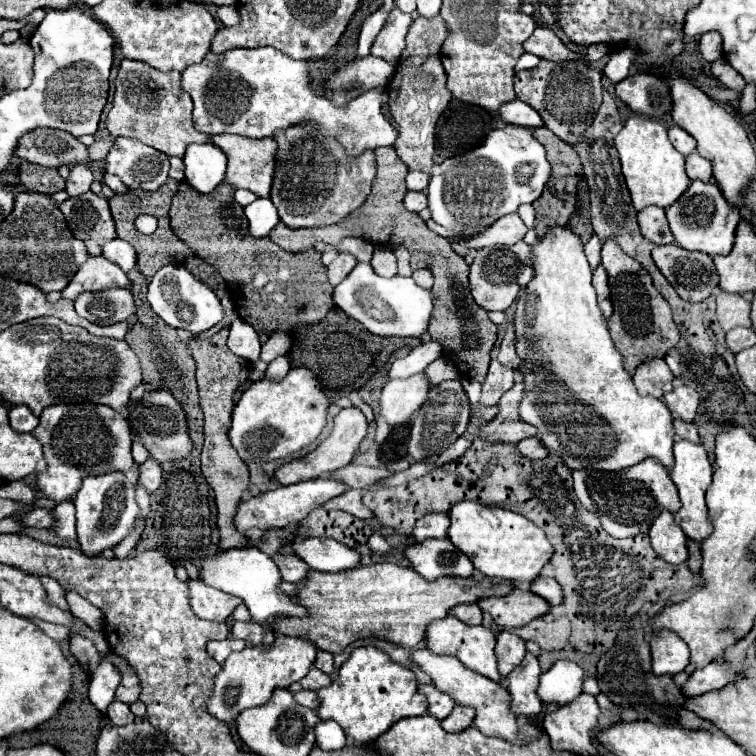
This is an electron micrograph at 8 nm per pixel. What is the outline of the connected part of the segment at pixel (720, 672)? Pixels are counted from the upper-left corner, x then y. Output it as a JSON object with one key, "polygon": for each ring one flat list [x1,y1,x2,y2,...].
{"polygon":[[712,662,690,674,686,684,682,686,682,694,688,698,696,698,710,690,720,690,726,684,730,684,732,680,734,680,734,670,730,668,730,664]]}

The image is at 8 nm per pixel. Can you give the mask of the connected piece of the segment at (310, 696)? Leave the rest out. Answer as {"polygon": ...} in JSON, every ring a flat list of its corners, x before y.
{"polygon":[[304,690,304,692,294,692,294,698,298,700,298,704,306,706,306,708,318,708,318,698,316,698,316,692,310,692,310,690]]}

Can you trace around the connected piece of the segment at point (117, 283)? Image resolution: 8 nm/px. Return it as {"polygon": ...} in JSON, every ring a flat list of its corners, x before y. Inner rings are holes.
{"polygon":[[90,256,80,270,76,272,76,276,72,278,72,282,60,292,62,298,66,300,76,300,76,296,80,296,82,292,102,292,108,288,132,288,132,282,128,280,126,272,108,262,104,256]]}

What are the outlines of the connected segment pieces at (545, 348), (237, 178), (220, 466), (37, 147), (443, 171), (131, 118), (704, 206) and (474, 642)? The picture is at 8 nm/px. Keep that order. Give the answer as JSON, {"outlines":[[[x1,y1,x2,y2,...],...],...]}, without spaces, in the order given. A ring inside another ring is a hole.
{"outlines":[[[554,226,534,246,534,278,520,292,514,312,516,326,516,354,522,358,520,374,524,382,522,402,518,414,538,432,536,438,556,452,564,466,596,468,596,470,624,470,644,458,656,458,662,466,672,468,674,428,672,414,666,404,654,396,640,396,632,376,624,370,624,358,612,344,606,318,596,304,596,290,592,288,592,270,582,250,580,238,570,228]],[[220,134,210,138,212,144,220,146,228,158,228,168,226,168,226,182,232,184,234,188,246,188,254,192,258,198,270,198,270,188,274,180,274,168,276,168,276,140,274,138,244,138,244,136,234,136,234,134]],[[222,328,210,338,192,338,190,350,196,360,196,380,198,380,198,394,200,394,200,406,204,412,204,448,202,448,202,474,208,480,210,488,216,494,218,504,218,530,220,530,220,552,232,550,232,548,244,548,248,546,248,538,236,530,234,516,238,504,244,500,250,478,248,478,248,466,240,460,236,450,232,448,228,440,230,430,230,416,234,410,234,392,242,382,248,380,250,374,250,362,232,354,226,346,228,328]],[[36,128,34,132,26,134,20,140,16,154,32,164,52,168,74,164,88,164,100,170,106,168,106,162,90,162,88,146,84,146,80,138,52,128]],[[508,124,502,130,492,130,482,146,438,166,426,188,428,210,434,222,460,238,470,238,490,228,498,218,516,212,520,204,534,202,548,178,550,164,544,146,532,136,530,128]],[[122,60,116,76,116,92,112,110,106,116,106,128,112,136,136,138,166,156,184,156,188,144,208,142,208,136,194,130,192,98,180,86,178,72,156,72,144,62]],[[700,180,692,182,690,188,670,208,666,208,666,216,672,228,674,240,680,248,706,252,710,256,718,256,718,254,724,256,734,246,734,234,740,222,740,212,738,208,730,206,724,200,716,182,700,182]],[[446,616,444,620,434,620,426,630,428,630,426,632,428,648,432,652,454,654,466,668,476,670,478,674,482,674,482,676,486,676,486,678,490,678,494,682,502,682,502,676,498,672,498,664,496,664,496,654,494,654,496,638,494,638,494,634,492,634,490,628,484,628,484,626,466,626,458,618]]]}

